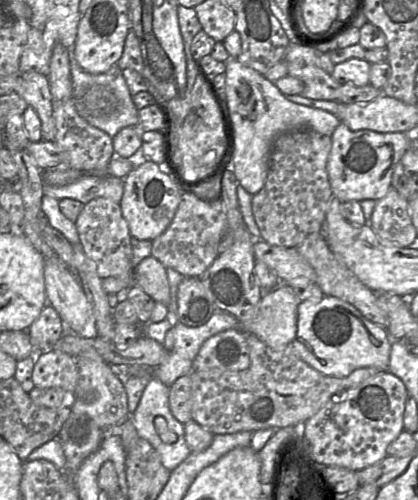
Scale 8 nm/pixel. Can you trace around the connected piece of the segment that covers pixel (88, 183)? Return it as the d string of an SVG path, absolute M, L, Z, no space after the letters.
M89 174L82 175L75 182L56 186L44 183L43 193L61 200L70 198L83 204L95 198L107 198L120 204L124 192L124 179L107 176L96 177Z

